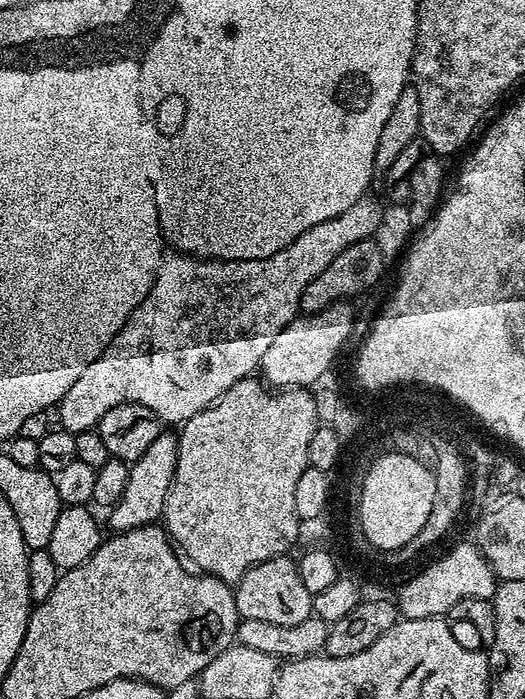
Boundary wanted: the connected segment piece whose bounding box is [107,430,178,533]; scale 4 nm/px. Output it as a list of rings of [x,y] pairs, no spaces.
[[[164,430],[128,469],[126,490],[117,504],[113,504],[107,513],[108,524],[113,533],[125,532],[141,528],[147,524],[156,524],[163,517],[166,506],[166,494],[172,481],[176,479],[176,463],[178,462],[178,439],[171,431]]]

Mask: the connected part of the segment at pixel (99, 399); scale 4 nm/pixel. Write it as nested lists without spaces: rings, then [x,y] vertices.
[[[292,242],[286,248],[288,252],[278,250],[277,254],[256,260],[226,261],[197,258],[187,254],[165,255],[161,259],[154,282],[150,286],[144,301],[132,311],[130,318],[122,326],[122,330],[112,339],[112,345],[97,360],[82,370],[81,377],[74,382],[73,386],[70,386],[70,389],[64,395],[66,422],[63,423],[62,428],[74,435],[91,431],[99,425],[102,414],[106,414],[106,410],[114,410],[114,406],[122,406],[123,404],[146,406],[146,410],[153,412],[165,425],[176,424],[175,426],[180,426],[183,425],[185,420],[194,418],[194,414],[208,408],[236,382],[253,375],[265,356],[267,347],[274,342],[278,334],[285,329],[285,326],[296,318],[300,309],[301,294],[303,294],[306,286],[314,280],[312,272],[296,272],[296,244]]]

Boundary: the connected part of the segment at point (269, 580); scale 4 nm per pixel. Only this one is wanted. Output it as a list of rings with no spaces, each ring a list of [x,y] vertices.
[[[291,555],[275,556],[258,566],[254,566],[246,572],[241,580],[234,585],[234,595],[236,597],[236,612],[241,620],[254,618],[261,622],[274,622],[278,626],[298,626],[298,622],[306,622],[306,618],[313,615],[312,598],[313,594],[306,590],[306,585],[302,582],[299,573],[299,566],[295,559],[291,560]]]

